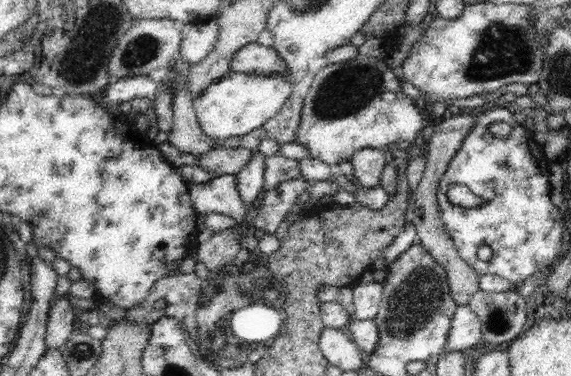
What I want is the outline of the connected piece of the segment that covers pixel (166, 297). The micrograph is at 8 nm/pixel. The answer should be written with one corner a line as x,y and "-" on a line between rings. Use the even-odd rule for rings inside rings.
172,273
172,275
164,275
160,277
150,293
146,295
146,299
132,307
132,309
126,309
125,320
132,321
132,323
142,323
152,325
157,319
164,316
170,316
175,319
176,322
186,321
186,325
192,329
196,327
196,308
198,307
198,302
201,296
202,288
206,285
206,281
201,278
194,277
193,275
186,275
180,273

